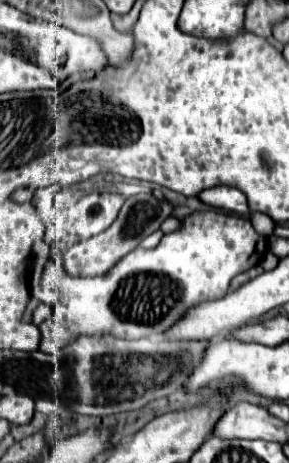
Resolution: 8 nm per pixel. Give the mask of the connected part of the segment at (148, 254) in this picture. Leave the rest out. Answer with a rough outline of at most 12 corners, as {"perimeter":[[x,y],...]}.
{"perimeter":[[195,211],[99,277],[45,273],[39,349],[141,339],[221,299],[267,239]]}

